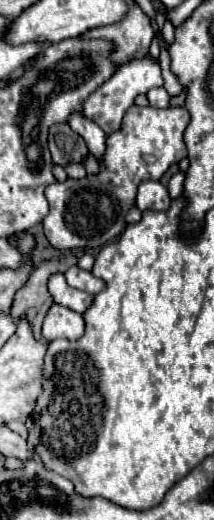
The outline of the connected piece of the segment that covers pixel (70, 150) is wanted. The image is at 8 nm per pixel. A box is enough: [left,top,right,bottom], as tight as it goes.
[49,125,89,165]

